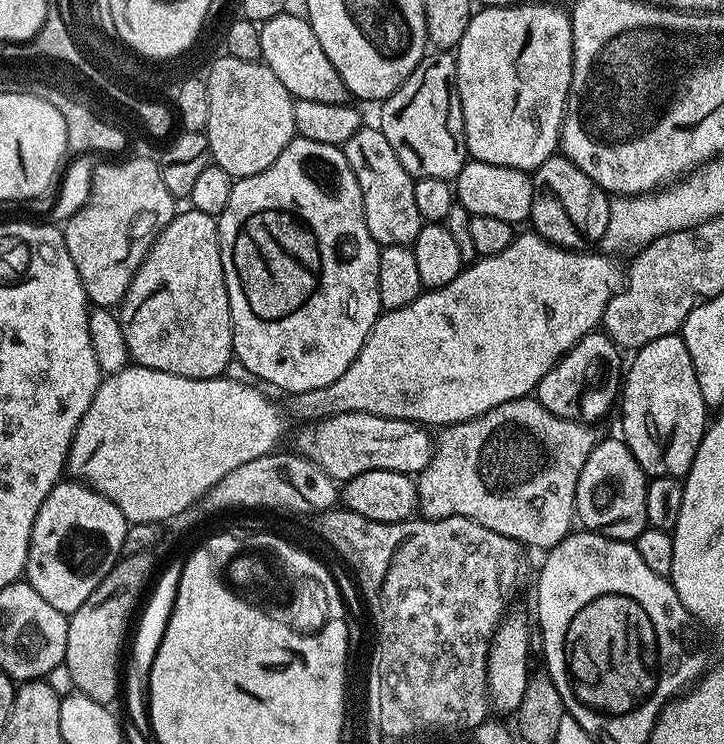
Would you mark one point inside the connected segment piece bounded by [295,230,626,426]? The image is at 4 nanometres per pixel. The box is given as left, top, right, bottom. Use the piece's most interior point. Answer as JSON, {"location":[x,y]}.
{"location":[449,356]}

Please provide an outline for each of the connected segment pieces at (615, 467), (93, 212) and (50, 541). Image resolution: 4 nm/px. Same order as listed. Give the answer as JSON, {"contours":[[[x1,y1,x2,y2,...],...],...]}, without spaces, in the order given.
{"contours":[[[597,439,582,474,578,474,576,487,576,520,587,531,597,532,599,536,609,536,611,540,635,542,638,534,648,527,646,518,646,490,649,477,638,466,634,454,623,439]],[[126,158,121,164,97,163,93,172,92,195,88,202,62,224,66,250,70,250,70,258,74,258,74,270,78,270,78,278,82,278,88,299,97,309,112,310,123,301,160,232,176,215,176,204,177,197,166,190,166,182,162,182,160,166,155,159]],[[76,478,61,479,60,483,55,484,50,490,46,502,42,502,38,518,34,518,28,561,24,567,26,583,34,590,38,590,38,594,42,594,42,598,46,598,46,602,50,602,54,610,65,614,76,612,78,606,82,606,82,602,86,602,90,594,94,594,102,578,110,574,116,561,121,559,128,525,129,522,122,514,122,510,118,510,114,502,110,502,95,488]]]}

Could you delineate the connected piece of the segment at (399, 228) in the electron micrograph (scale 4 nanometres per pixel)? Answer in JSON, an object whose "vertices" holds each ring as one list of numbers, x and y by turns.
{"vertices":[[364,126,342,147,346,162,350,162,350,170,354,170,354,178,358,178,366,226,377,244,413,244,422,227,418,205,414,202,414,178,405,170,402,162,398,162,394,146,386,142,386,134,382,134,379,127]]}

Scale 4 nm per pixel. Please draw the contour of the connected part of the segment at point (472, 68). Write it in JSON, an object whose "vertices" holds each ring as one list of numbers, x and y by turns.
{"vertices":[[512,4,509,8,484,8,473,11,466,26,466,32,454,49,456,58,456,85,458,98,462,106,464,119,464,145,468,147,468,156,494,166,517,168,529,174,535,172,542,162,557,155,560,148,560,132,564,129,564,114,568,107,568,95,572,85,572,18,556,4]]}

